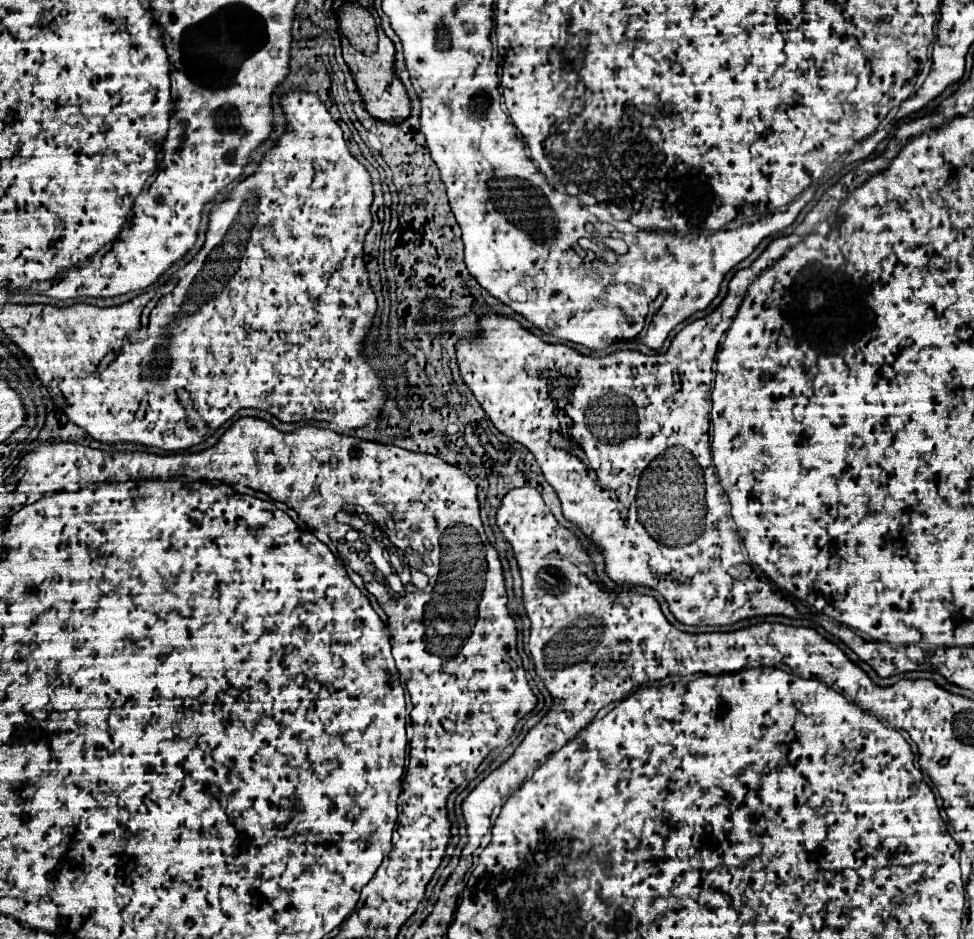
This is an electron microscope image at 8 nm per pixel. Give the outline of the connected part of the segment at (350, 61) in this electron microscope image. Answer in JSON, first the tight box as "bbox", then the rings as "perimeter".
{"bbox":[341,29,411,123],"perimeter":[[[379,29],[377,51],[371,55],[353,49],[347,39],[341,39],[341,47],[343,47],[343,59],[349,65],[353,77],[355,77],[355,83],[363,95],[365,107],[371,111],[371,115],[375,115],[377,119],[389,121],[389,123],[399,123],[399,119],[407,119],[407,115],[411,113],[409,97],[405,93],[405,87],[399,83],[399,79],[395,79],[395,75],[391,75],[391,63],[395,61],[395,47],[393,47],[391,39]]]}

